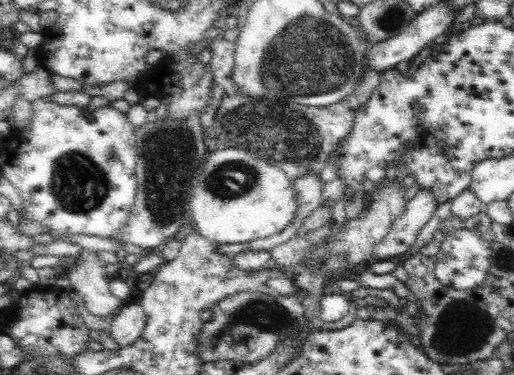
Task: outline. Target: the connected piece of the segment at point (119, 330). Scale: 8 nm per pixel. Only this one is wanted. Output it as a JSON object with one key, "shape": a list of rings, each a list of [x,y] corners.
{"shape":[[[126,303],[121,310],[110,319],[111,337],[119,346],[132,345],[143,332],[147,315],[141,304]]]}

